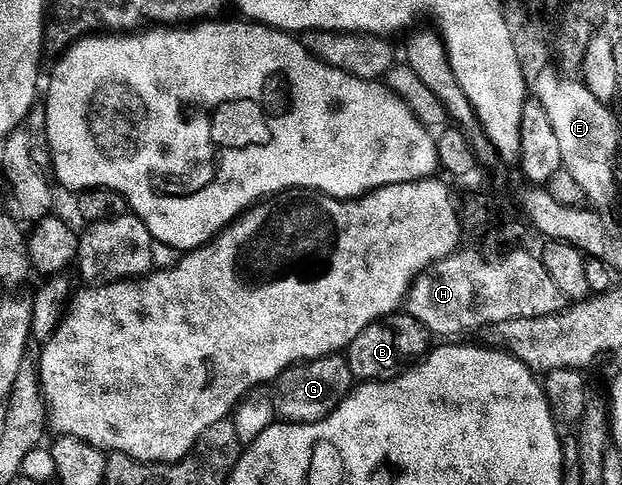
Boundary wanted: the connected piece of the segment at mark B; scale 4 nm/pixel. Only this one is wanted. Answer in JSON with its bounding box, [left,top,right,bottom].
[345,315,429,383]

